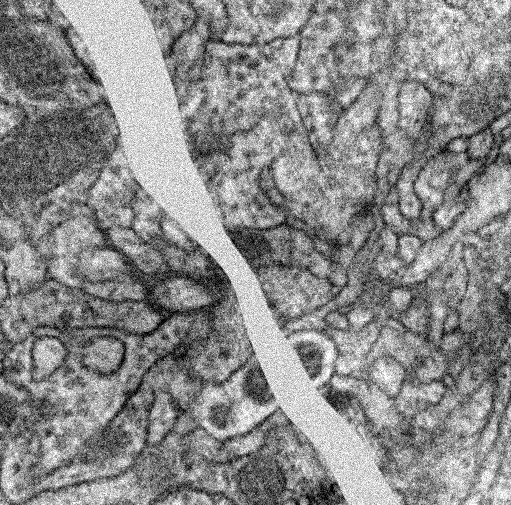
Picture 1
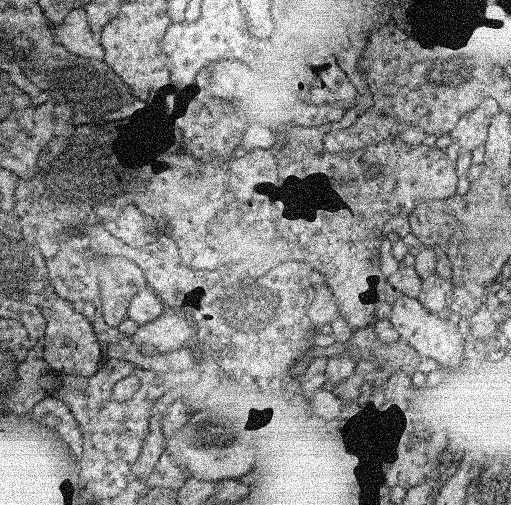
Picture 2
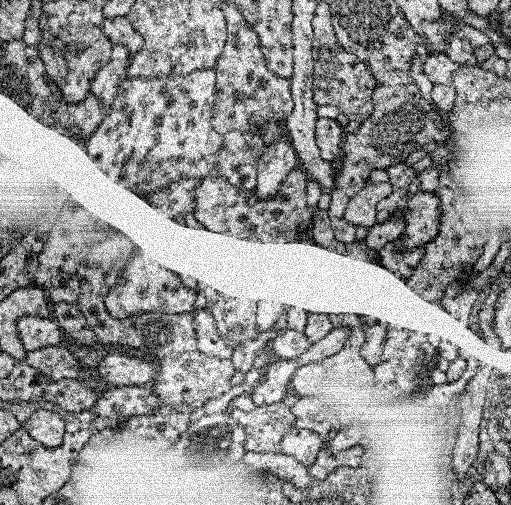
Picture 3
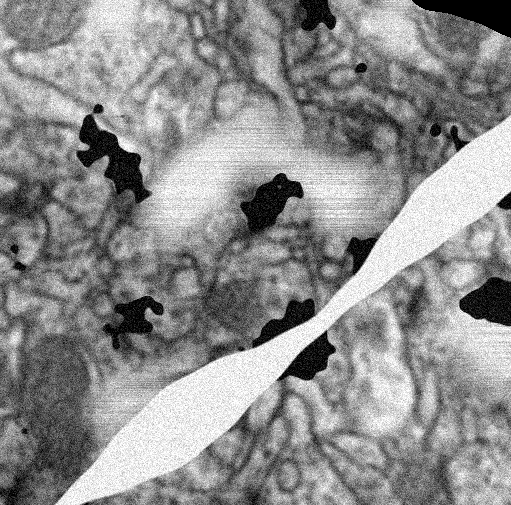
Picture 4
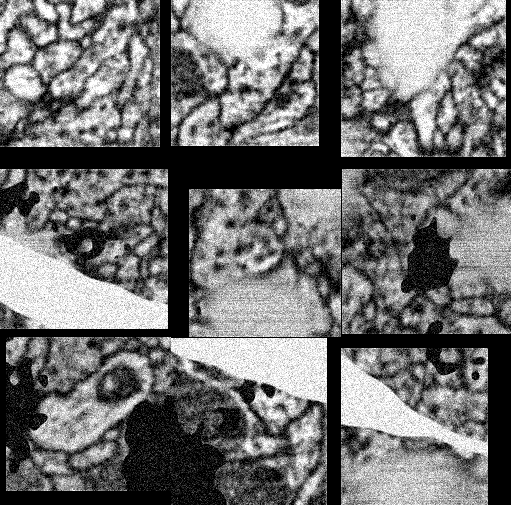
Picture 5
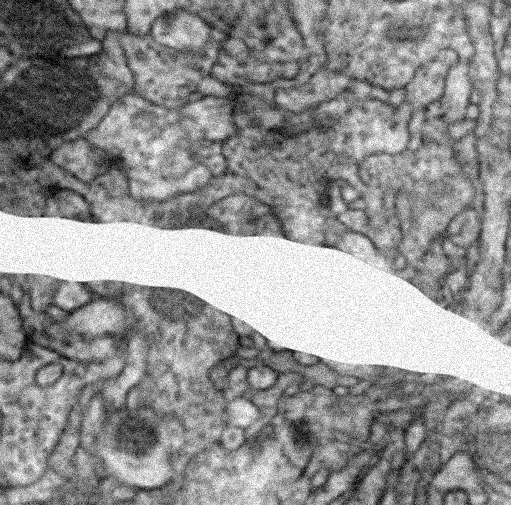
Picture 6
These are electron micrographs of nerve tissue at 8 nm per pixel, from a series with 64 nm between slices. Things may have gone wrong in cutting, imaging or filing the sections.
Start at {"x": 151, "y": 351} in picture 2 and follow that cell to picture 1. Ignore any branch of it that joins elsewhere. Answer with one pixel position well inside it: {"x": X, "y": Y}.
{"x": 179, "y": 294}

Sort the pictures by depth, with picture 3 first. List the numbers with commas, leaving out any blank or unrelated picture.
3, 1, 5, 4, 6, 2

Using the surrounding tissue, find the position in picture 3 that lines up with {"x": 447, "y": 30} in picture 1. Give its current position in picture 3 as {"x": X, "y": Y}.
{"x": 349, "y": 75}

